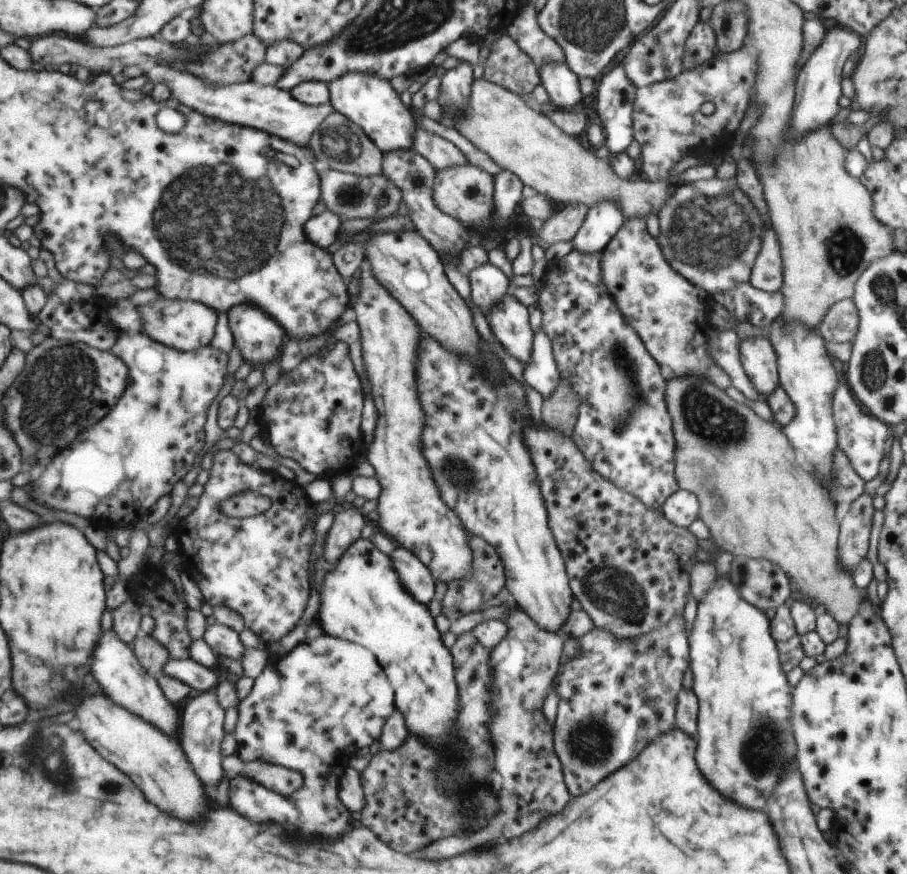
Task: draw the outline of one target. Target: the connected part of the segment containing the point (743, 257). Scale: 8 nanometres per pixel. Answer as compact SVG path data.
M713 177L676 186L674 197L662 206L658 219L660 235L656 240L661 246L665 260L675 272L708 295L735 290L740 284L748 283L752 279L754 264L761 253L763 231L771 228L770 219L763 219L757 206L750 201L735 178L720 180Z

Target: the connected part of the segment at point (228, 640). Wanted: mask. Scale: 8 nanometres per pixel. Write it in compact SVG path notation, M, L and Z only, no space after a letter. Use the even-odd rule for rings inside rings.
M218 622L209 626L204 640L212 645L218 654L226 658L243 660L247 650L242 642L241 634L232 630L230 626L224 626Z

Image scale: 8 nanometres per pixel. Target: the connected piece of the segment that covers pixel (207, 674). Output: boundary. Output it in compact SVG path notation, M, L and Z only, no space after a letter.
M171 659L164 674L172 676L202 693L215 691L220 686L214 669L207 668L193 659Z

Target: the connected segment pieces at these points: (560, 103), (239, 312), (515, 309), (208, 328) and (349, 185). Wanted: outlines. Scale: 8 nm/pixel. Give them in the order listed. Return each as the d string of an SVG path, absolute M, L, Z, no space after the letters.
M547 63L539 68L541 85L559 110L572 108L583 101L578 76L565 64Z
M244 303L229 312L231 328L235 335L236 345L243 351L248 363L256 367L265 367L282 356L284 345L288 341L288 333L281 326L281 322L272 317L260 305Z
M507 293L487 316L487 320L497 342L510 355L517 358L524 367L532 359L532 328L530 328L528 308L515 296Z
M164 297L140 308L144 332L153 340L181 351L198 351L212 345L216 339L219 312L209 305L190 300L171 300Z
M320 164L321 181L323 182L323 201L341 218L355 219L376 217L378 220L392 217L404 202L404 194L383 175L372 177L357 176L346 173L327 165Z

